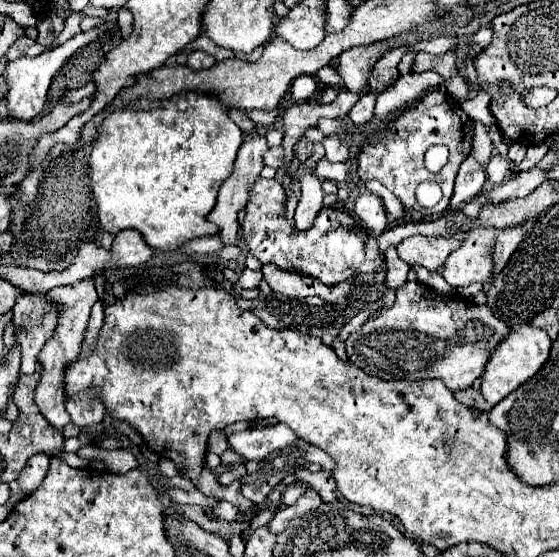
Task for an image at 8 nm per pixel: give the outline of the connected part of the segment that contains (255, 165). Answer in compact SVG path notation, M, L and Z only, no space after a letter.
M251 133L251 135L245 135L243 139L243 145L239 147L239 153L237 153L237 159L235 159L235 169L233 173L223 181L221 189L219 189L219 199L217 199L217 205L215 209L209 213L209 221L213 221L215 225L219 225L219 235L223 239L225 245L237 245L239 241L239 223L237 223L237 213L241 207L245 207L247 203L247 195L249 195L249 185L251 181L255 181L263 169L263 153L269 149L267 145L267 139L265 135L257 135L257 133Z

